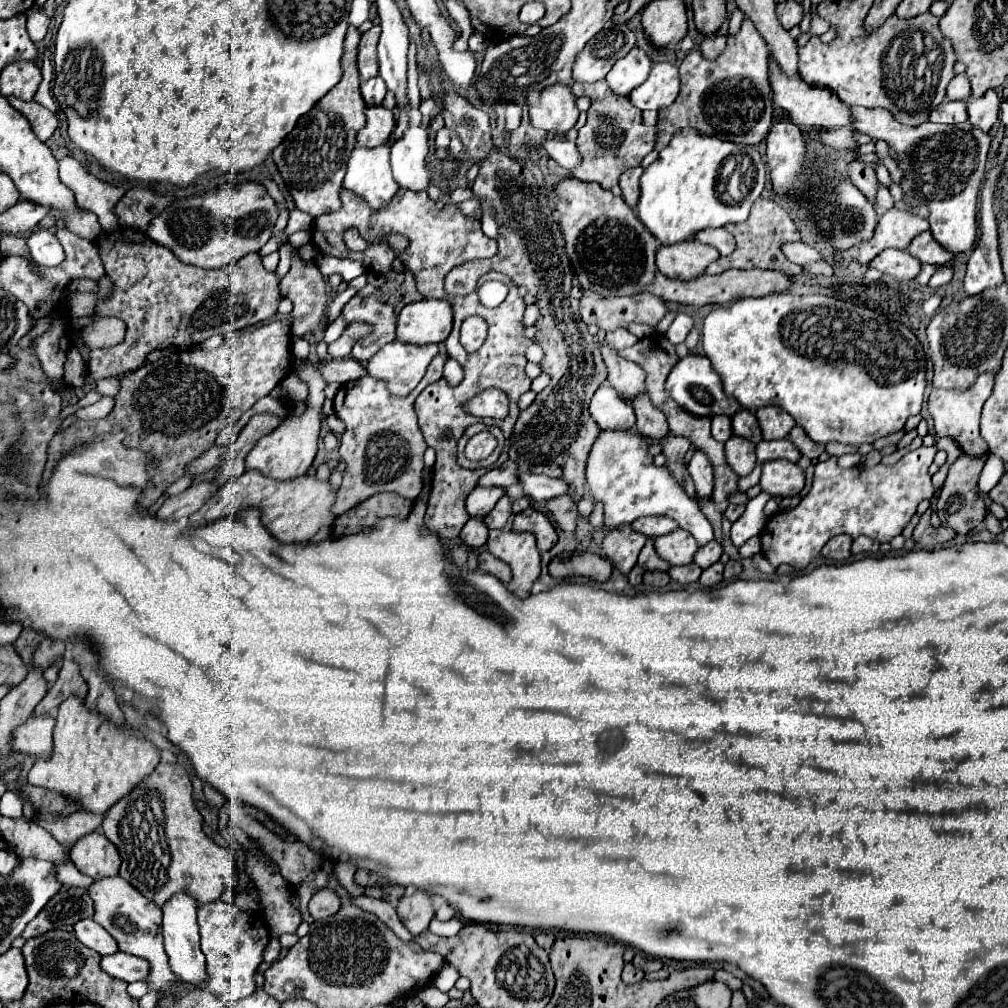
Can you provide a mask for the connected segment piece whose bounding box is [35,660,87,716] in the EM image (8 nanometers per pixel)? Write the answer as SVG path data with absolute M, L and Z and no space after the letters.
M65 660L57 682L47 690L45 698L37 704L35 708L35 716L49 716L47 710L57 710L61 702L65 702L65 698L69 696L77 696L77 698L85 698L87 696L87 684L79 674L79 666L73 660Z

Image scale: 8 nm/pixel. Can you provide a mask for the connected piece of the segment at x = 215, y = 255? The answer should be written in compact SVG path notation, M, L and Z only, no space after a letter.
M257 182L223 184L217 192L203 198L185 198L165 208L165 212L149 224L147 236L169 248L185 264L197 264L199 268L223 268L245 254L259 252L273 234L277 214L277 204L265 186Z

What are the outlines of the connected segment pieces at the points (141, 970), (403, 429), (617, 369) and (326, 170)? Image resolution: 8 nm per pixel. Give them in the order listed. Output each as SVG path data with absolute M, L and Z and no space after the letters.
M115 952L111 956L103 956L101 968L109 976L125 980L125 982L145 980L149 976L149 962L145 962L145 958L137 958L133 954L125 954L125 952Z
M437 354L427 368L427 374L417 384L417 388L405 398L389 394L385 382L373 376L365 376L347 384L341 384L333 400L335 414L345 422L347 430L341 436L339 454L345 460L347 470L343 474L343 484L337 492L333 504L333 514L343 514L353 506L365 502L379 492L397 492L403 498L417 498L423 490L423 452L427 444L417 424L413 412L413 402L429 384L437 382L443 374L443 364L447 356Z
M599 330L597 334L599 338L599 344L601 344L601 354L603 354L603 360L609 368L609 384L623 396L623 398L635 398L637 394L645 392L645 372L635 364L635 362L629 362L627 358L621 358L619 350L615 350L607 340L605 340L605 332Z
M349 26L343 48L343 78L329 90L307 114L307 120L299 120L293 132L273 150L273 160L295 200L295 206L313 218L341 208L341 188L345 176L345 162L357 144L357 132L365 126L365 102L359 92L359 72L357 72L357 44L359 30Z

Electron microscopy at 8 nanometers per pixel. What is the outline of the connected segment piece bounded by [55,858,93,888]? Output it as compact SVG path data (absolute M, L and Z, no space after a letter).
M69 858L69 862L63 862L63 864L55 864L55 874L57 874L57 880L63 884L63 886L67 886L67 888L73 888L73 886L79 886L79 888L87 888L87 886L91 886L91 878L87 878L87 876L83 876L81 872L77 872L75 870L75 864L71 862L71 858Z

